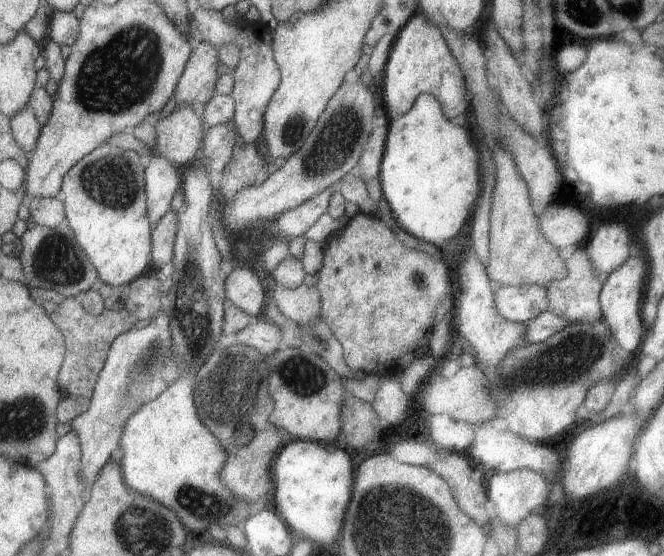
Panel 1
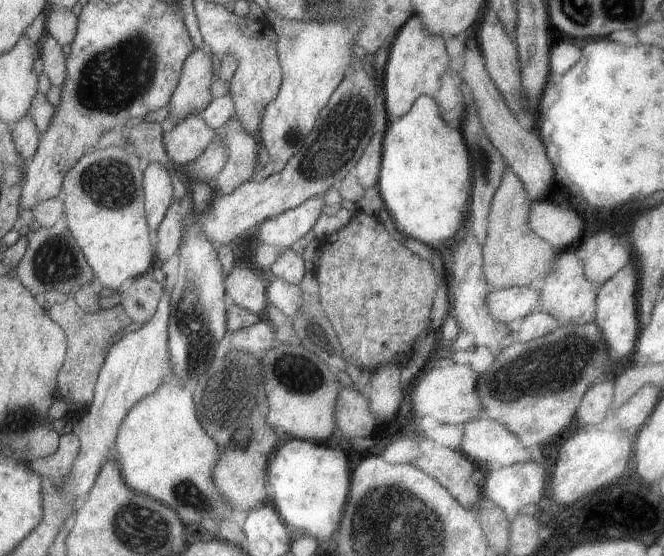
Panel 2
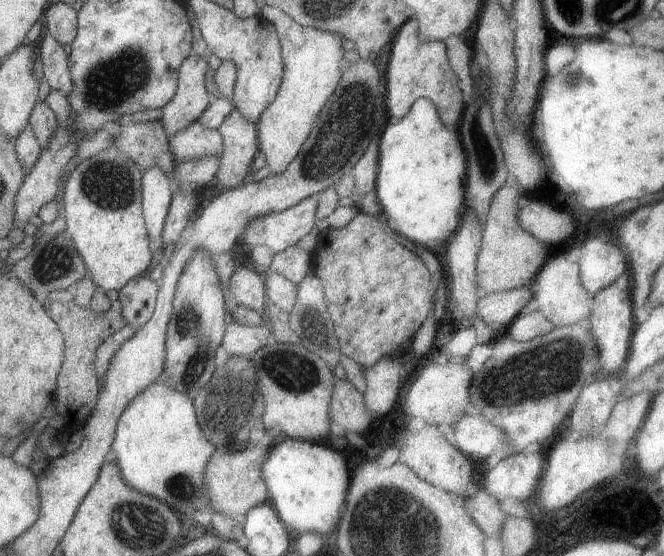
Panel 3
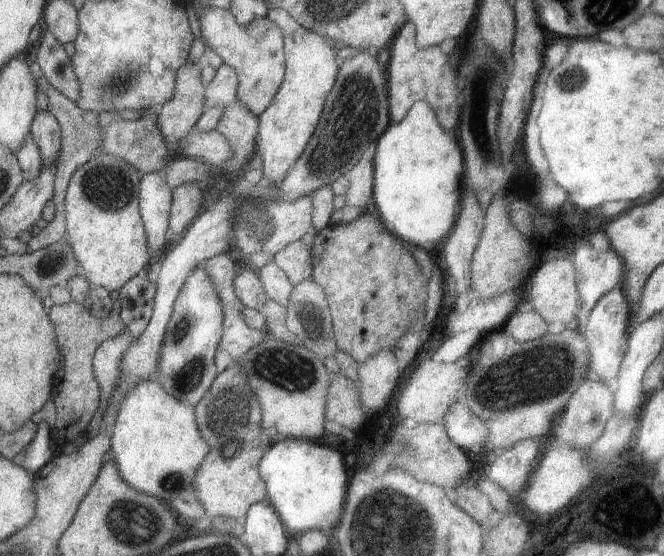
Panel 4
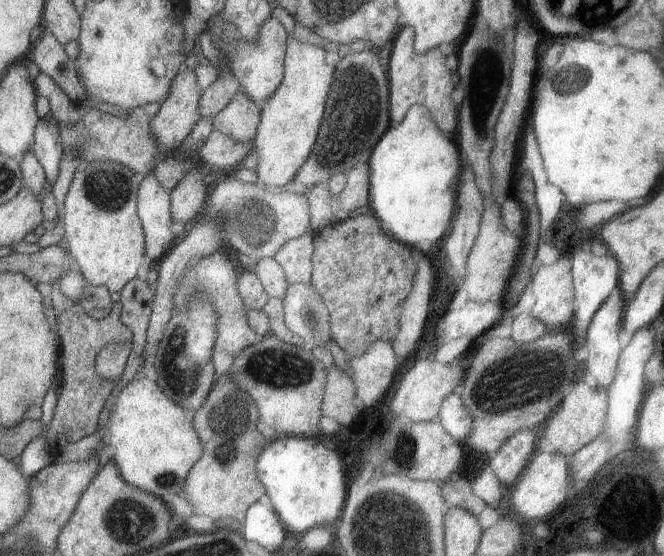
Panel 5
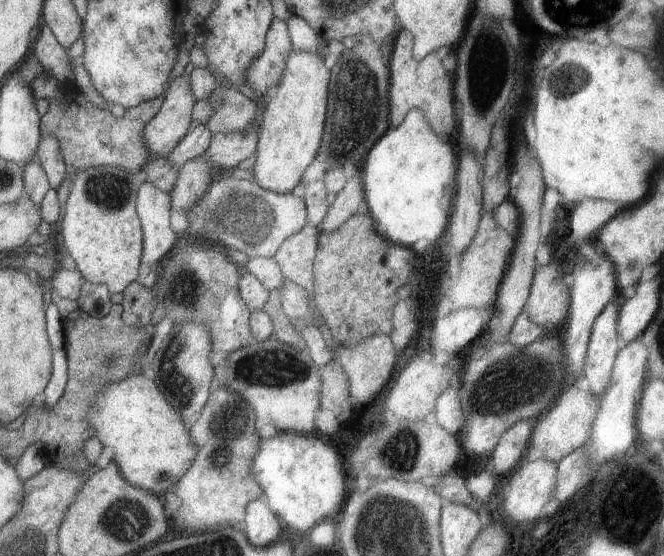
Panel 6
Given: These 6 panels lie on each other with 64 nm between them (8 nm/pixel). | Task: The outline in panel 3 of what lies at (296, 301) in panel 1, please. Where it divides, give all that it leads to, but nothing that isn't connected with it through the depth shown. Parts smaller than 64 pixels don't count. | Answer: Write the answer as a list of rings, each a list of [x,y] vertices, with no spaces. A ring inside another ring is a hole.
[[[265,268],[259,270],[263,274],[263,282],[265,282],[265,292],[267,292],[267,302],[279,306],[285,312],[291,312],[293,304],[295,304],[295,296],[297,296],[297,286],[287,280],[285,276],[277,274],[275,268]]]

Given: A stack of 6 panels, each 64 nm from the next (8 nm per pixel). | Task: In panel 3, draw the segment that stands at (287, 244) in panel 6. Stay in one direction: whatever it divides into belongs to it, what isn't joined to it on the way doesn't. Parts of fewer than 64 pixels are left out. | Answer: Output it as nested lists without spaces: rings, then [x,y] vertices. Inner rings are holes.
[[[297,244],[295,246],[289,246],[285,248],[283,252],[279,254],[273,254],[273,262],[271,262],[271,268],[277,270],[277,274],[285,276],[287,280],[291,280],[295,286],[307,276],[313,272],[313,262],[311,262],[311,254],[303,248],[299,248]]]

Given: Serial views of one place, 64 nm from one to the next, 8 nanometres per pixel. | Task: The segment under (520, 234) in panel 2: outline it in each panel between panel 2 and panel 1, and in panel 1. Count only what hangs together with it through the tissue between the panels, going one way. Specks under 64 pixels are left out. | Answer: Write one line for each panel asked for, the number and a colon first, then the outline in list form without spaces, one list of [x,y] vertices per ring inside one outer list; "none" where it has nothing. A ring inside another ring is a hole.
1: [[[491,144],[495,162],[495,190],[489,214],[489,260],[485,272],[497,286],[545,286],[565,278],[565,254],[541,236],[531,208],[529,190],[513,166],[511,156],[497,144]]]

